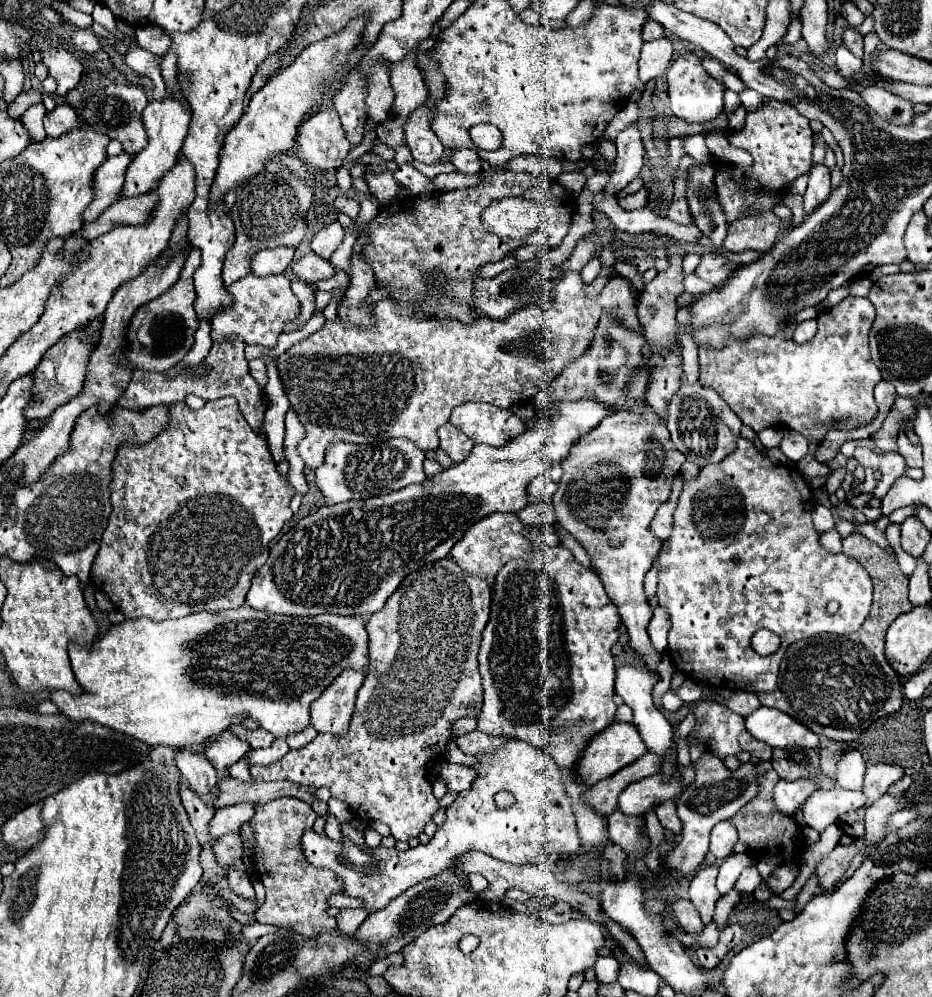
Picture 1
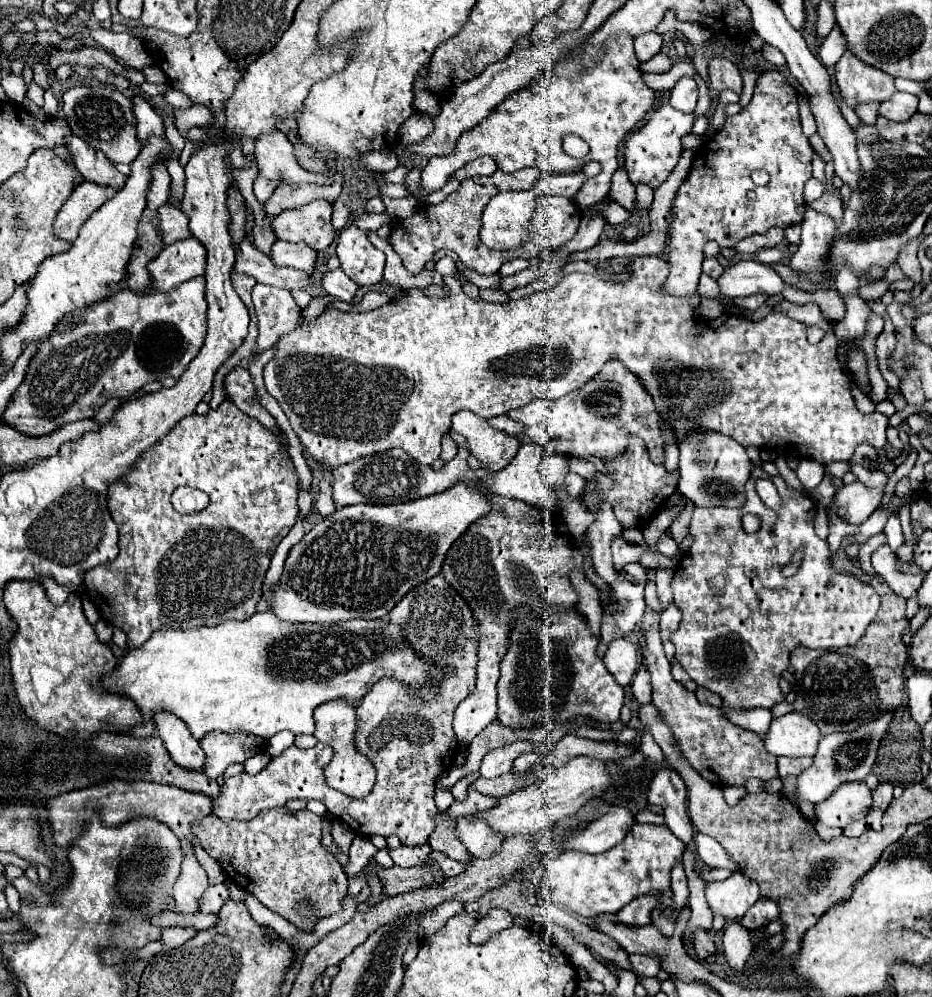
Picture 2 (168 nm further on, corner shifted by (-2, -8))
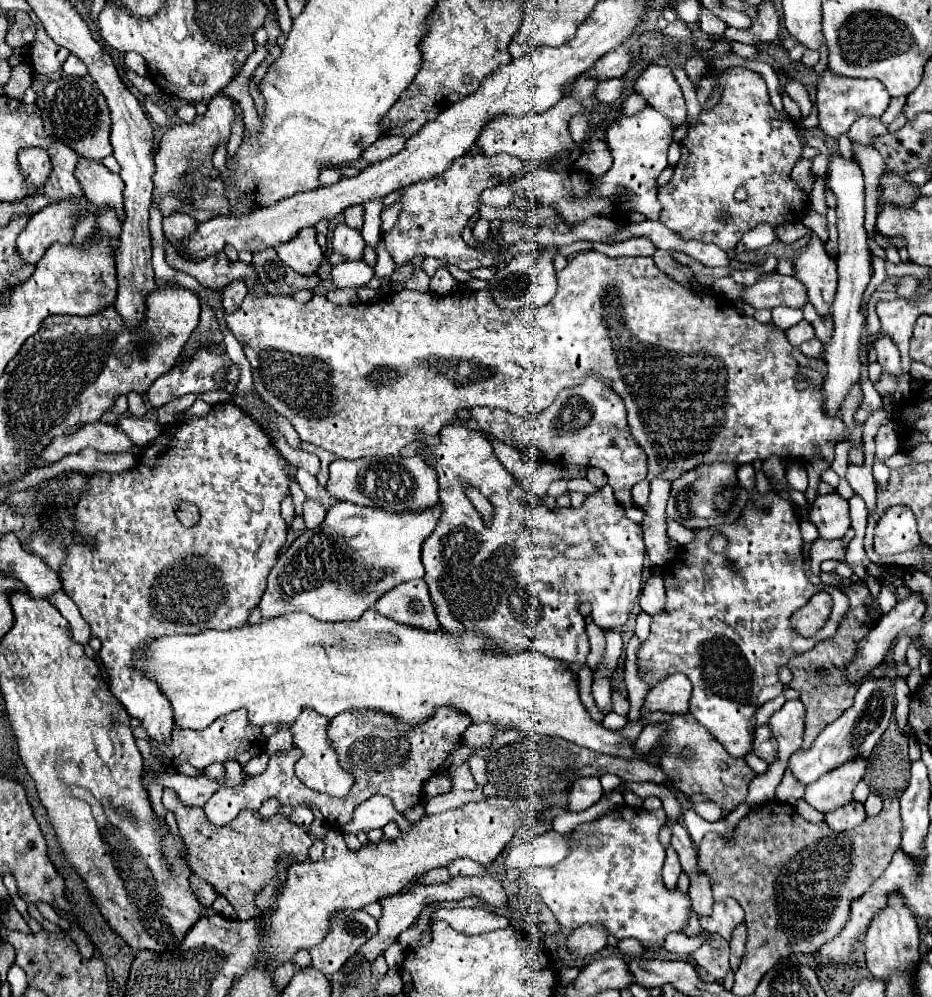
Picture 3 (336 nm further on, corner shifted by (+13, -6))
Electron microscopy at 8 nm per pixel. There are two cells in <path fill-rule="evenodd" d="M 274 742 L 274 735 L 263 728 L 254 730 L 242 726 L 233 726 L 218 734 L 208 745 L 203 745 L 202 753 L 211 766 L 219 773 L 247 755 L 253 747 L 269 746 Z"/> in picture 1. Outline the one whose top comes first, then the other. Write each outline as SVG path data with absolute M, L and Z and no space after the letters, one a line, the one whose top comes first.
M233 726L228 731L232 731L233 734L243 739L244 742L249 743L252 747L269 746L274 742L274 735L269 733L269 731L265 731L263 728L258 728L254 731L242 726Z
M224 731L218 734L208 745L203 745L202 753L208 759L211 766L219 773L226 771L227 767L247 755L253 747L243 739L237 737L232 731Z

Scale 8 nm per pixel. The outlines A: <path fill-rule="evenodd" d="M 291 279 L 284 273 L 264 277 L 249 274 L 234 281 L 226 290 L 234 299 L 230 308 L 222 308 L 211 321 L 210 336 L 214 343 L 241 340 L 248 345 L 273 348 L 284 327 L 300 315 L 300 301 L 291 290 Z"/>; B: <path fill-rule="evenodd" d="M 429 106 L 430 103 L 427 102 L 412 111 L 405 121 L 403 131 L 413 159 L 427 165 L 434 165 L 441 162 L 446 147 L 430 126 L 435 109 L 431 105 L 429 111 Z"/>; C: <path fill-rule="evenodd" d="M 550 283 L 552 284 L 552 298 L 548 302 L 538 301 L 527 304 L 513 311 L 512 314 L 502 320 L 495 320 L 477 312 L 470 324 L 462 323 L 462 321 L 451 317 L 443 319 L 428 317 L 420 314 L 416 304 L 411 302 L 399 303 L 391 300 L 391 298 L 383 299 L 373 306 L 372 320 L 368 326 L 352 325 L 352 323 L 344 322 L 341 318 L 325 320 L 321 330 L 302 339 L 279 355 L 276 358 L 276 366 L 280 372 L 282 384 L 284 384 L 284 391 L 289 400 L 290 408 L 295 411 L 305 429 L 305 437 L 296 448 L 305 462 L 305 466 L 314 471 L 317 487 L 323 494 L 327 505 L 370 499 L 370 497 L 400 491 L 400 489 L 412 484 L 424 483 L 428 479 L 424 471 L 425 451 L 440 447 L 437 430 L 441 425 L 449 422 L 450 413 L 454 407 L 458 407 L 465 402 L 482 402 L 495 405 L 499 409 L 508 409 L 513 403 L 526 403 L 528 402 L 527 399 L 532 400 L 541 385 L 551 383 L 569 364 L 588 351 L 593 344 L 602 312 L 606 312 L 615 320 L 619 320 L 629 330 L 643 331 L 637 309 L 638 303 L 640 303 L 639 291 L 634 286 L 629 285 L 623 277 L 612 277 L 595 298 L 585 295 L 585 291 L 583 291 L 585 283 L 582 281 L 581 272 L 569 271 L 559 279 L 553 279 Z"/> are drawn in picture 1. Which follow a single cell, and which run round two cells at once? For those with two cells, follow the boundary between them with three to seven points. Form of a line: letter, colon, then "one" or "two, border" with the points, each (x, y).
A: one
B: one
C: two, border (424, 452), (402, 437), (367, 444), (335, 440), (326, 449), (323, 462), (313, 470)

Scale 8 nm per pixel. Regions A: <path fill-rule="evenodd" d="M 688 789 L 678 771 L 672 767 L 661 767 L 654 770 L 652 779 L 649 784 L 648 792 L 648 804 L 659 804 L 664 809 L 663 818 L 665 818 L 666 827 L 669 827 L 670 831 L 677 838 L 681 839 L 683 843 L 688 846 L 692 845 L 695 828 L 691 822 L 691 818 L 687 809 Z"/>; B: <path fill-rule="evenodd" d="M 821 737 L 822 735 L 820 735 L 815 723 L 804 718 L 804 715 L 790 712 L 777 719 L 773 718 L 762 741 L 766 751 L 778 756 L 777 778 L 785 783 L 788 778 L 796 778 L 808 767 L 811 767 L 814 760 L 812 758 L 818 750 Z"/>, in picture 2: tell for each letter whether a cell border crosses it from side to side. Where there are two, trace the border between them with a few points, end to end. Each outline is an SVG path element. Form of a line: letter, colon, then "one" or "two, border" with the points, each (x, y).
A: one
B: two, border (778, 756), (797, 757), (805, 755), (812, 757)

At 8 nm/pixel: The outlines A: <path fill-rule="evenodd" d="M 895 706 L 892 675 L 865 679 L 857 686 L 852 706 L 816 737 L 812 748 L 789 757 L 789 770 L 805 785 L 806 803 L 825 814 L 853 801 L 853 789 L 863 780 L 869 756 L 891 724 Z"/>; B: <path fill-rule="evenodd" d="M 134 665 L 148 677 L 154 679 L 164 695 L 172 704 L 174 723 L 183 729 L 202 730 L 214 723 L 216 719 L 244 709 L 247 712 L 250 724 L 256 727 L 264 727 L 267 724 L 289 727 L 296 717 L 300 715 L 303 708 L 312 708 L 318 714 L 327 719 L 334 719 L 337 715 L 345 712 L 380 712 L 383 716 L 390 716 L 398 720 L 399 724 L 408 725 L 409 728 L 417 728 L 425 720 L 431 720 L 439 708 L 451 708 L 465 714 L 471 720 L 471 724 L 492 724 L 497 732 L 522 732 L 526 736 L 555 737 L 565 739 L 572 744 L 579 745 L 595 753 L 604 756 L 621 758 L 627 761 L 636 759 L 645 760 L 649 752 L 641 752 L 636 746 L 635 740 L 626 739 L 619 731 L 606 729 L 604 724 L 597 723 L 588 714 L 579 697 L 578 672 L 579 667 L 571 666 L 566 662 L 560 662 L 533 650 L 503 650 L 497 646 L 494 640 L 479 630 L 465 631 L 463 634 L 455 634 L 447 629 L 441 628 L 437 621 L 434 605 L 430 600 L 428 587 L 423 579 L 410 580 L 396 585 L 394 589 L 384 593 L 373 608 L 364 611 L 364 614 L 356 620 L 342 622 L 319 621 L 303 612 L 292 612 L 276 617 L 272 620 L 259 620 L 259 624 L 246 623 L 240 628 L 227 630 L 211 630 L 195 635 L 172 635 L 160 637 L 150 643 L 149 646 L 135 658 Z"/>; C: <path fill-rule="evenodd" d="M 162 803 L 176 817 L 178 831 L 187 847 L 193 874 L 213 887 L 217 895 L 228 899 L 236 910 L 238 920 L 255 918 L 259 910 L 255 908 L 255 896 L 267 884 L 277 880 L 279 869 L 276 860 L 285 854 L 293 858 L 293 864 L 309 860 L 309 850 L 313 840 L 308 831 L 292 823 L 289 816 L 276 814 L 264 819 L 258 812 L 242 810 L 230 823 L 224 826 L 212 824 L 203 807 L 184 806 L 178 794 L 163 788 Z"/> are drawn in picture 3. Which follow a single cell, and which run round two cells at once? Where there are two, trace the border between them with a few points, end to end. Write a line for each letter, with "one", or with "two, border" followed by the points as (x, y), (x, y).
A: two, border (868, 758), (859, 755), (853, 757), (805, 785)
B: two, border (373, 608), (399, 622), (428, 630), (441, 628)
C: one

